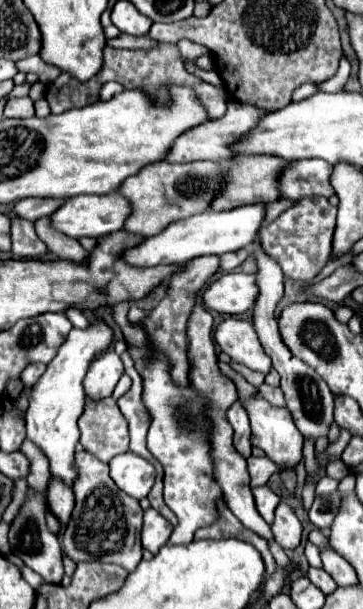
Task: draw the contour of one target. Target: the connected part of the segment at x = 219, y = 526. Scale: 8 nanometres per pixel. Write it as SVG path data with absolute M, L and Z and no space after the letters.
M221 502L219 504L219 520L209 526L209 528L201 528L195 532L195 540L223 540L223 538L237 538L237 540L243 540L243 542L249 542L251 546L255 546L265 562L265 578L269 578L277 566L275 566L275 560L269 552L269 546L263 538L259 538L257 534L249 532L247 528L241 526L241 522L231 514L231 510L227 510L227 506Z

